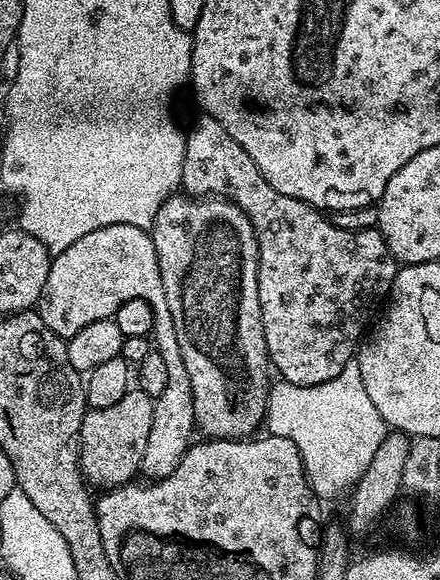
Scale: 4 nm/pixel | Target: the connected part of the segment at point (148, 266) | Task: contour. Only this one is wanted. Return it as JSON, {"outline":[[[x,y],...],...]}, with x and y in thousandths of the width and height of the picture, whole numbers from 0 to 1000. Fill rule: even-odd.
{"outline":[[[255,386],[245,393],[200,400],[200,407],[182,407],[173,421],[155,421],[150,431],[116,443],[109,483],[86,516],[82,536],[118,572],[157,586],[195,560],[248,550],[255,524],[282,517],[336,517],[345,528],[345,597],[357,610],[373,614],[373,629],[380,631],[380,667],[350,688],[345,738],[336,745],[336,766],[327,772],[318,812],[325,826],[361,831],[409,807],[409,793],[418,793],[432,778],[445,736],[436,662],[418,617],[409,612],[400,559],[391,553],[391,538],[382,538],[382,510],[373,510],[373,483],[364,483],[364,459],[343,398],[300,386]]]}

